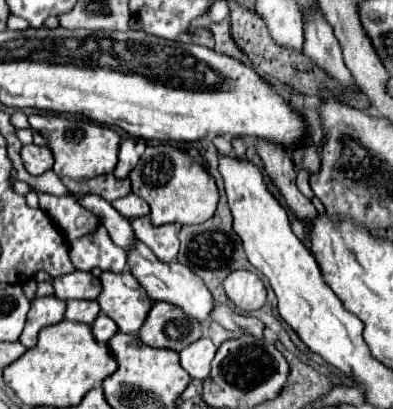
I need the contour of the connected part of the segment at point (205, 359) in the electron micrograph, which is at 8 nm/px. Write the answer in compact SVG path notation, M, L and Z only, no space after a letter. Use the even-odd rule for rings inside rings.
M203 337L179 353L181 365L193 379L203 381L211 371L211 361L215 357L215 351L217 347L213 345L213 341L209 337Z

